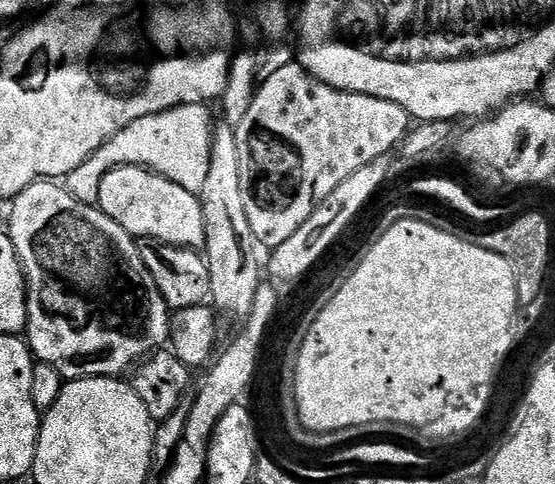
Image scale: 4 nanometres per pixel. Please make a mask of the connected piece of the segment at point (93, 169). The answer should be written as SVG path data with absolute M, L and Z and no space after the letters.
M184 104L167 112L147 118L139 118L119 134L115 134L83 166L67 177L69 193L84 204L97 204L101 179L113 168L135 164L165 176L171 182L183 186L183 190L201 194L211 166L213 131L215 120L210 109L203 104Z

